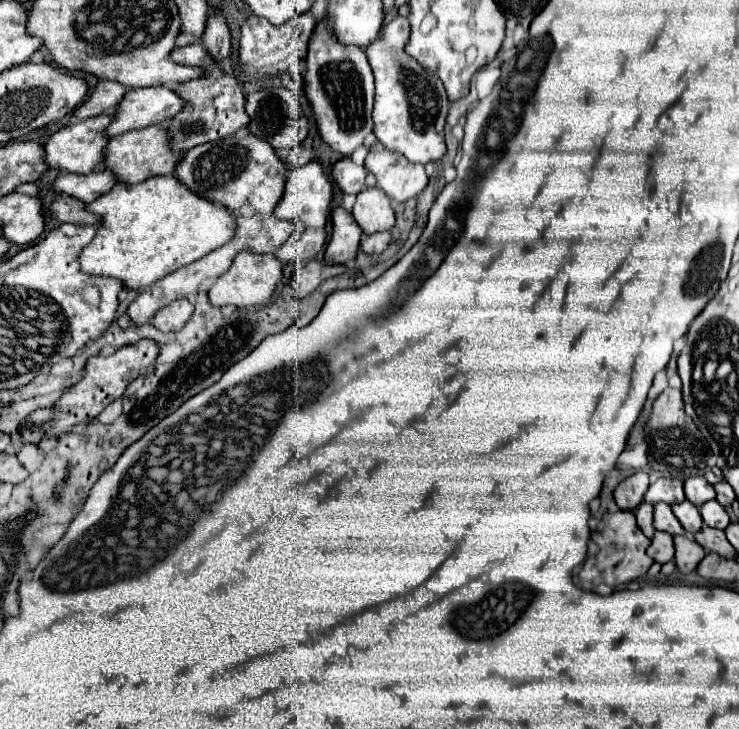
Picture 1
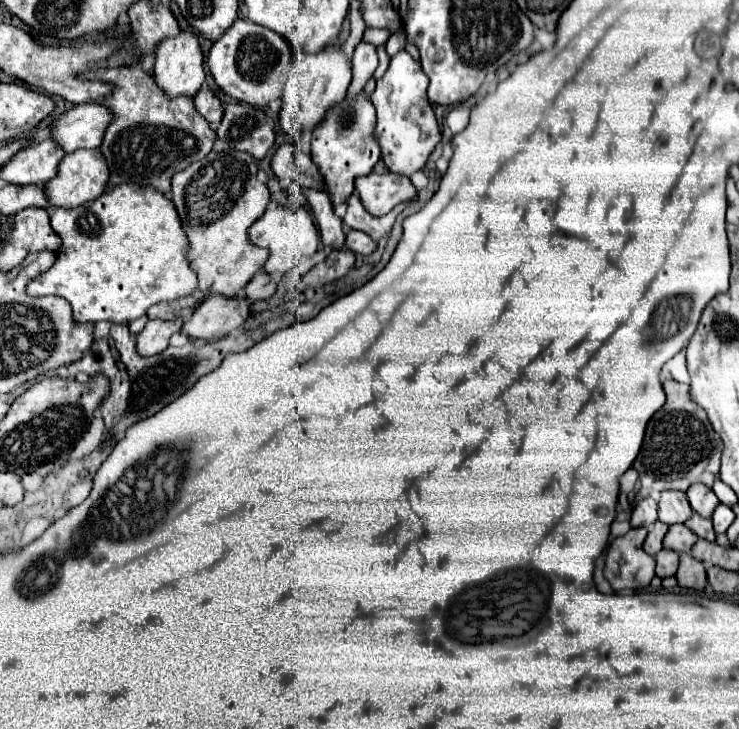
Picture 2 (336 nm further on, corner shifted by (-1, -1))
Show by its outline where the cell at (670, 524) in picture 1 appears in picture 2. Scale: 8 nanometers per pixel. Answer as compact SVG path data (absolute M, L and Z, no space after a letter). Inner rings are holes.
M672 525L664 537L664 547L676 553L688 553L698 537L686 525Z

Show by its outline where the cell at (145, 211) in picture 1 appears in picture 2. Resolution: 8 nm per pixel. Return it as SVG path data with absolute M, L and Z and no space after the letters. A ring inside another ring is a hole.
M118 185L78 209L52 209L50 223L54 233L62 239L62 245L54 265L32 279L26 293L30 297L64 297L72 305L74 323L130 323L144 315L152 305L186 297L198 287L198 279L186 263L186 235L178 213L170 199L152 187Z

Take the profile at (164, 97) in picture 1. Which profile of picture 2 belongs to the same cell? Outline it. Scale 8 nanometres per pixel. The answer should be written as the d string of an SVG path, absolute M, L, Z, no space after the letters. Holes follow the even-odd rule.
M98 103L74 105L50 123L50 137L66 153L82 147L98 149L110 119L110 111L106 111Z

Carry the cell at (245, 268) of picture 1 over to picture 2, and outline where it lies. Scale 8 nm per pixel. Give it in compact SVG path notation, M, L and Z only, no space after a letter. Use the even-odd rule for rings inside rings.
M212 295L200 303L190 319L184 321L182 333L190 339L202 341L226 337L234 329L242 327L248 315L250 309L244 297L222 299L222 295Z

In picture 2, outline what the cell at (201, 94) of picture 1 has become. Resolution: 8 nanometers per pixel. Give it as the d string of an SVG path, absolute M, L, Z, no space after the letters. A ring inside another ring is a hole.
M90 65L82 71L80 77L114 85L110 99L106 97L102 101L102 105L114 115L114 119L108 125L104 141L100 145L100 153L104 155L110 169L110 189L122 183L138 183L150 185L156 191L170 195L172 175L186 169L192 161L204 159L210 153L216 141L216 133L194 111L192 99L168 99L158 89L154 77L148 75L142 67L136 65L108 69Z

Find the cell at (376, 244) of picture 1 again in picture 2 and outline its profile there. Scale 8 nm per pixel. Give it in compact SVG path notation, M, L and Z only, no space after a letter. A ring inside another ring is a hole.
M348 231L346 247L354 253L360 253L360 255L370 255L376 251L376 243L362 231Z

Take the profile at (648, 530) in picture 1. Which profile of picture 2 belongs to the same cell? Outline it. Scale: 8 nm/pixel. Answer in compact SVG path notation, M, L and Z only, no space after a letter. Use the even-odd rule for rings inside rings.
M656 521L656 523L650 527L648 537L646 537L646 541L644 541L644 551L646 551L648 555L656 555L656 553L662 549L662 539L664 539L666 531L668 531L668 525L664 525L664 523L660 523L660 521Z

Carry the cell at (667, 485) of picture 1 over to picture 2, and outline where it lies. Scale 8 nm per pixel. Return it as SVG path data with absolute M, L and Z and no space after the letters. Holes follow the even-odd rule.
M662 491L658 505L660 505L658 507L658 521L666 523L666 525L684 523L694 513L686 495L680 491Z

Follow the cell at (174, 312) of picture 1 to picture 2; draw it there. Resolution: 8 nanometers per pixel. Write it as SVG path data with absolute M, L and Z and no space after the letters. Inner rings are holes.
M182 319L174 321L148 321L146 327L136 335L136 353L140 357L152 357L168 347L168 339L178 333Z

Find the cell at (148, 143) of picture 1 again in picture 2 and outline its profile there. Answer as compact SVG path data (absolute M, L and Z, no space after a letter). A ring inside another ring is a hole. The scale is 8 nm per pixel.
M78 149L74 153L64 155L64 159L58 165L58 175L44 183L44 193L50 203L50 207L78 207L86 201L98 199L108 183L108 167L102 159L102 153L98 149Z

